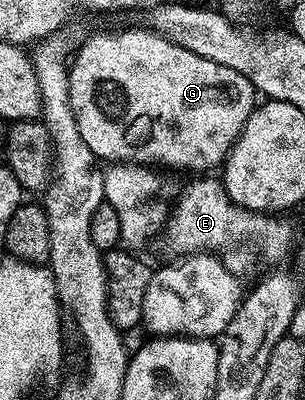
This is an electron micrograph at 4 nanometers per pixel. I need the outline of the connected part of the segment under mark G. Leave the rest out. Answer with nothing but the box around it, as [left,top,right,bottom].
[68,28,258,172]

